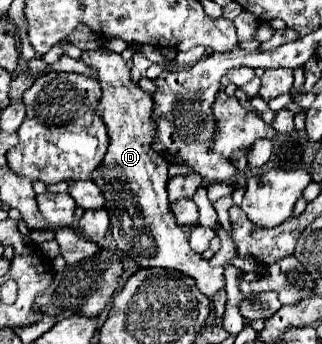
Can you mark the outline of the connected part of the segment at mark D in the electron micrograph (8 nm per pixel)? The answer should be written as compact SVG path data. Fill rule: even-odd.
M108 50L84 52L82 60L98 70L98 80L102 86L102 104L98 114L102 116L110 146L102 160L102 166L94 170L92 180L106 194L106 210L110 214L110 228L118 250L128 254L128 258L140 268L170 268L186 276L196 278L198 290L206 296L224 288L224 268L210 266L200 254L194 254L188 246L188 238L182 228L174 222L170 214L168 200L168 162L152 150L154 140L154 100L150 92L140 90L130 80L130 68L120 54Z

